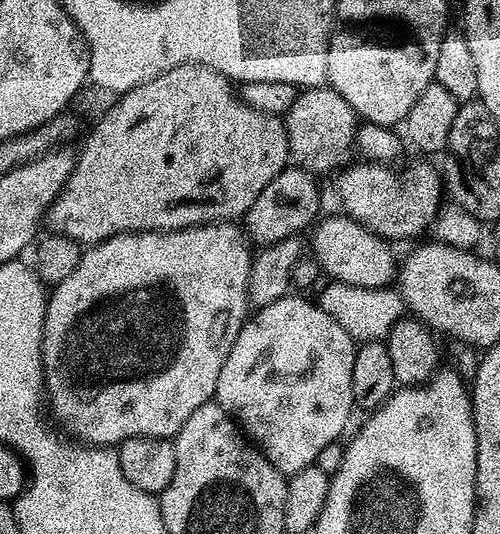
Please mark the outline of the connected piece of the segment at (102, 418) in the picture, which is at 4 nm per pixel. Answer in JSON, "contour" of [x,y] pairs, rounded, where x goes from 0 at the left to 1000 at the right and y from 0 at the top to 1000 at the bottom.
{"contour":[[[470,418],[392,421],[378,429],[346,429],[306,436],[244,436],[216,451],[180,461],[146,506],[146,515],[100,543],[94,560],[94,596],[86,607],[86,702],[90,736],[108,787],[144,820],[192,837],[234,837],[250,822],[268,818],[348,820],[362,807],[370,785],[428,745],[434,702],[498,592],[494,524],[502,521],[506,466],[488,431]]]}

